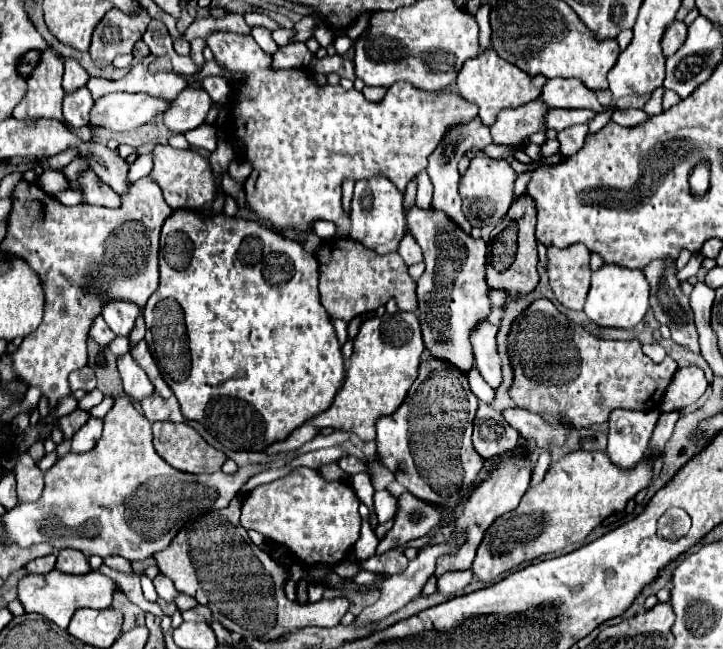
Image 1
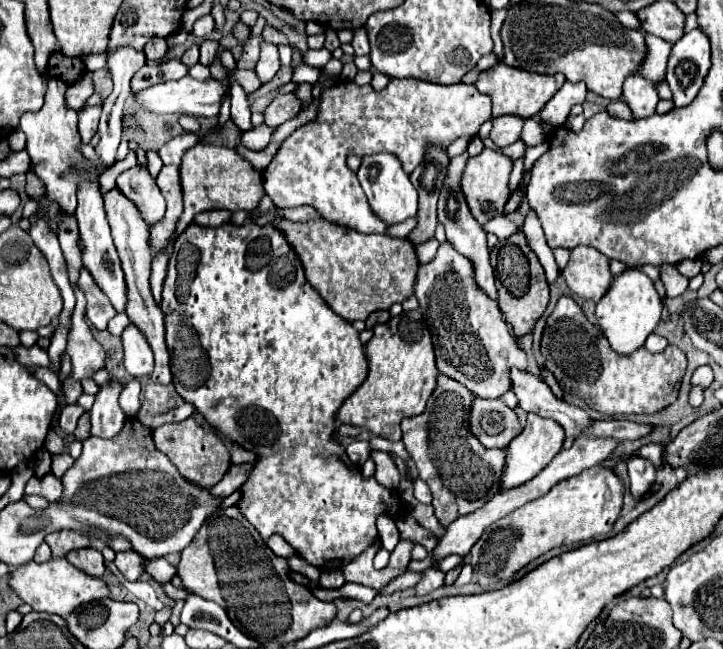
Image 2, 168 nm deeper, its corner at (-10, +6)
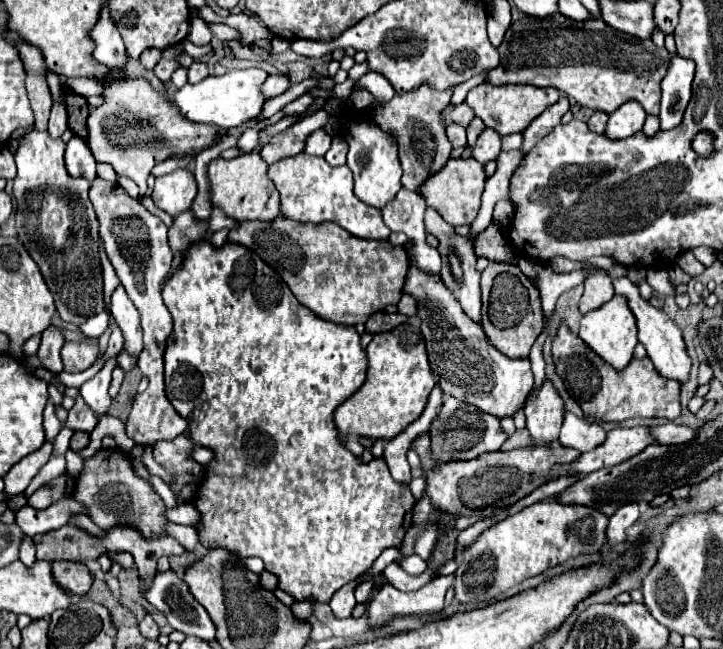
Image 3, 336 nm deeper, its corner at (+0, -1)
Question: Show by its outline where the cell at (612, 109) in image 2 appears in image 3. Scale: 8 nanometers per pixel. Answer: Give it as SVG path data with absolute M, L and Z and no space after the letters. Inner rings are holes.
M595 112L595 114L589 118L589 122L587 122L589 130L591 130L591 132L597 132L597 134L603 134L605 124L607 124L607 118L609 118L609 114L605 114L605 112Z

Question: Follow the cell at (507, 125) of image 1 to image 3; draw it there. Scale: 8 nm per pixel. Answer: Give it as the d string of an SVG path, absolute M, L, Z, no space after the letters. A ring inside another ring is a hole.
M485 128L477 138L477 144L473 146L473 158L481 164L487 164L489 160L495 160L499 152L501 152L501 136L491 128Z

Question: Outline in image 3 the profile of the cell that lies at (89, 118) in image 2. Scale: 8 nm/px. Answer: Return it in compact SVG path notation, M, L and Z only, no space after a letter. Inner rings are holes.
M73 136L67 144L67 150L65 150L65 166L67 166L69 176L95 180L97 178L95 164L97 162L95 162L89 146L79 136Z

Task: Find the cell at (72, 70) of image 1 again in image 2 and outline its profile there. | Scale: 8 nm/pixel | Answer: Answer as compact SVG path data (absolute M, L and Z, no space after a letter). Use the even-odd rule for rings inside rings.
M87 71L79 81L75 81L75 85L71 85L71 89L67 89L67 105L79 109L93 95L93 91L93 75Z

